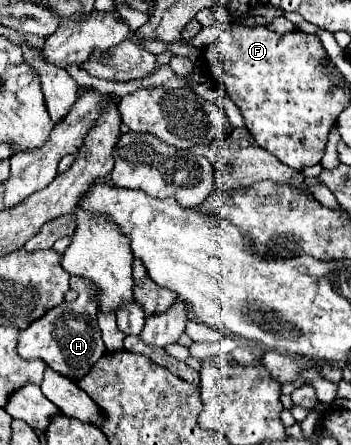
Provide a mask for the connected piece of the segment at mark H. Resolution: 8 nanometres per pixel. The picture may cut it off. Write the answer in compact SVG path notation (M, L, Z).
M72 275L70 287L77 291L77 299L59 305L57 309L51 309L49 313L45 313L45 317L37 319L29 329L23 329L19 335L17 351L23 359L43 359L53 371L77 383L105 355L105 345L101 339L101 331L97 327L97 307L92 301L92 294L97 294L95 285L87 279Z

